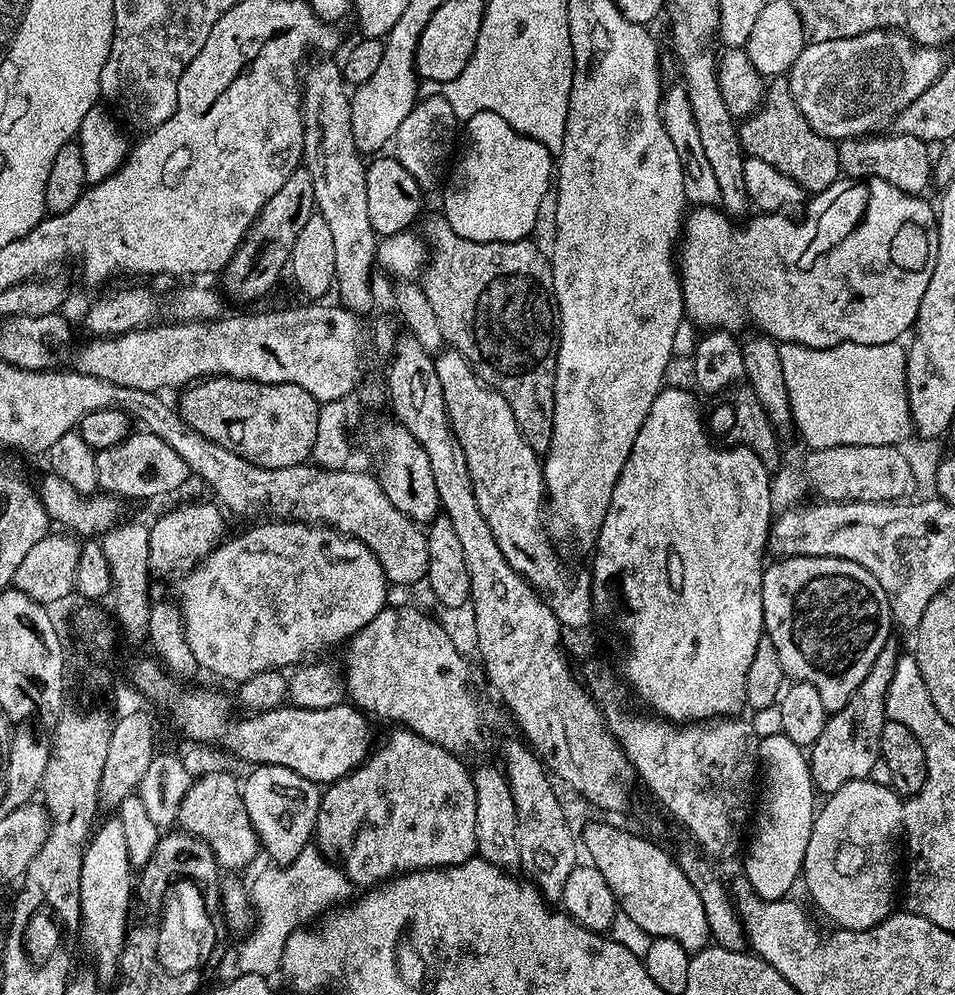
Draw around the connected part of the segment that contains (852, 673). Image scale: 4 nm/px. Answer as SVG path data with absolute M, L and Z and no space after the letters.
M785 556L773 559L765 567L760 589L762 590L764 631L770 638L770 642L774 642L774 646L778 649L778 654L782 658L782 670L785 677L801 684L814 686L818 690L818 698L822 698L822 706L825 713L836 712L836 704L841 704L844 708L846 702L854 694L854 690L858 690L862 678L866 678L866 674L870 674L870 666L874 666L874 658L878 658L878 654L889 644L891 636L888 635L891 634L892 628L894 629L888 595L886 590L882 590L882 586L878 586L878 578L874 578L874 574L870 574L870 570L858 566L858 562L850 562L842 558L830 558L829 556Z

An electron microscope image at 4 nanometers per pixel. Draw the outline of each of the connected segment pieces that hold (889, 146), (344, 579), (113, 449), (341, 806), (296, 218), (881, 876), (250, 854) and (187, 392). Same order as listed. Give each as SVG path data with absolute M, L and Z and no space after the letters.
M868 134L863 138L849 138L841 140L838 144L838 158L840 171L848 178L867 178L877 176L894 186L898 190L913 194L923 193L928 180L934 176L934 160L928 157L929 145L918 138L887 134Z
M305 522L274 523L276 524L260 524L257 528L252 528L249 532L234 537L233 540L225 539L220 547L213 548L209 555L201 560L195 568L185 571L179 577L181 580L176 592L180 595L178 607L181 618L184 620L186 642L189 643L190 650L194 652L194 658L197 659L199 667L204 672L213 672L214 675L221 676L224 680L243 682L263 672L295 669L305 663L304 656L312 656L308 658L319 657L316 655L326 651L331 644L336 644L339 640L347 641L355 632L362 630L362 626L369 624L389 603L388 589L390 589L390 583L384 575L378 558L362 541L353 539L352 536L344 535L327 526L313 526L311 523Z
M145 430L137 431L125 436L122 442L96 452L96 483L99 491L125 501L148 500L151 496L164 496L167 492L178 491L186 477L182 458L162 438Z
M396 730L379 748L359 768L323 789L316 815L315 845L329 860L338 862L356 886L379 886L421 868L449 868L473 859L477 855L476 795L472 772L460 761L463 759L407 730Z
M298 167L290 178L262 206L258 218L250 226L250 230L244 235L244 241L238 246L234 258L225 266L222 273L224 288L222 292L229 301L241 300L248 304L251 300L260 300L280 280L280 275L285 275L289 267L294 242L298 242L298 230L310 222L310 218L316 212L316 199L314 198L314 178L306 167Z
M866 779L866 780L855 780L854 782L846 782L846 786L842 786L839 788L837 792L831 793L827 797L828 800L819 805L818 811L812 821L812 833L810 834L810 846L806 846L806 858L804 859L804 870L802 873L802 884L805 884L806 887L808 887L808 896L810 899L813 900L814 903L817 904L818 907L821 908L822 911L825 912L826 915L829 916L830 919L833 920L833 925L839 926L840 928L849 928L852 932L857 932L858 930L866 930L867 928L872 928L875 926L878 922L882 922L884 919L886 919L887 916L892 915L894 911L894 905L892 905L892 895L897 895L898 892L898 884L896 888L896 847L901 847L902 844L902 833L904 830L904 800L902 797L899 796L898 793L896 793L891 786L878 786L878 782L874 782L873 780Z
M208 772L205 776L198 775L191 781L185 797L181 800L178 824L183 831L190 836L201 840L212 851L212 857L217 865L224 870L240 870L244 868L256 856L256 851L261 851L262 845L256 838L256 831L250 822L250 814L246 814L244 805L244 793L239 779L235 780L228 772Z
M210 376L179 393L178 415L186 427L262 468L294 467L312 455L321 403L297 384L263 384Z

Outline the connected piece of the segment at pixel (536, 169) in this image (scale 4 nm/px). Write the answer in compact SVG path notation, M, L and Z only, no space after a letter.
M479 112L467 117L468 145L464 148L464 157L457 159L454 171L447 181L448 193L444 196L442 215L448 219L454 234L470 242L514 242L531 237L532 227L540 216L540 203L544 195L549 195L554 180L554 156L537 140L515 132L502 118L493 112Z

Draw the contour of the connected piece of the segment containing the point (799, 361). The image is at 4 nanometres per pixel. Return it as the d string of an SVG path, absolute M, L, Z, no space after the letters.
M903 343L894 344L839 344L833 348L807 348L801 344L780 344L782 358L782 378L786 380L786 390L790 398L790 410L795 431L809 445L809 449L822 449L836 446L862 446L874 444L899 445L913 435L912 415L908 409L908 387L904 371L906 370L906 348Z

